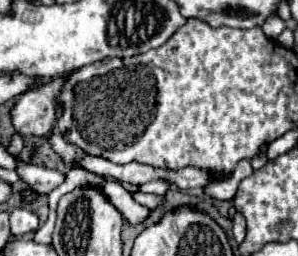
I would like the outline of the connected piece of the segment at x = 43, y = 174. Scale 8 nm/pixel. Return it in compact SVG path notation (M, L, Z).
M18 161L16 171L18 171L18 175L20 175L28 185L32 185L38 193L50 193L50 191L54 191L54 189L64 181L64 173L52 171L52 169L46 169L46 167L40 167L40 165L36 165L36 163Z

